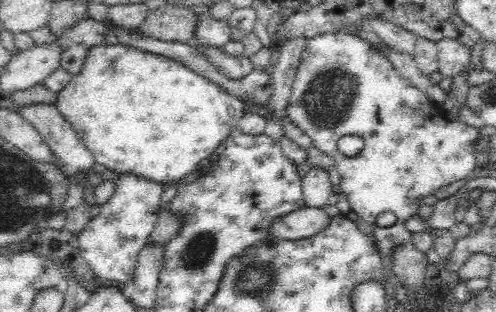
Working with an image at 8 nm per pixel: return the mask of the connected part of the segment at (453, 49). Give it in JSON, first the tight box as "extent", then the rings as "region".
{"extent":[436,39,471,78],"region":[[[442,39],[436,43],[438,71],[443,76],[453,78],[466,69],[471,51],[454,39]]]}

